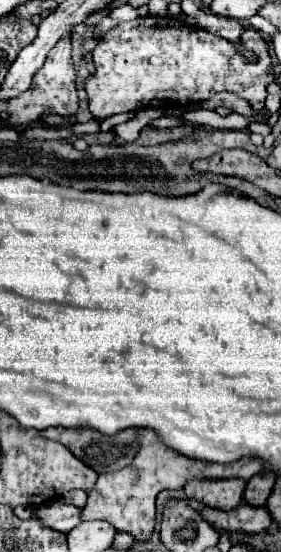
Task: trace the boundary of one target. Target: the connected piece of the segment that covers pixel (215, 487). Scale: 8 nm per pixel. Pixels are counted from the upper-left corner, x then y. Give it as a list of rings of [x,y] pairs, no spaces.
[[[230,478],[230,480],[204,480],[204,482],[188,482],[184,486],[186,498],[194,498],[210,508],[218,510],[232,510],[240,504],[242,492],[244,492],[246,482],[240,478]]]

